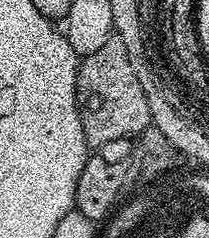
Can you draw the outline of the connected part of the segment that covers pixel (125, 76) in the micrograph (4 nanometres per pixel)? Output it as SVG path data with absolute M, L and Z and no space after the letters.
M116 36L104 40L97 52L85 55L79 61L76 96L84 136L91 147L106 146L121 138L134 140L152 126L148 98L136 80L135 69L128 58L128 49Z

